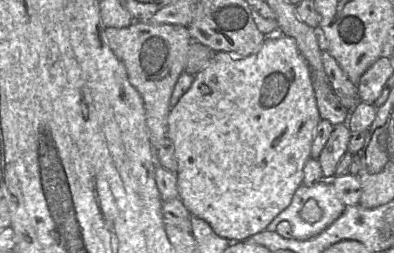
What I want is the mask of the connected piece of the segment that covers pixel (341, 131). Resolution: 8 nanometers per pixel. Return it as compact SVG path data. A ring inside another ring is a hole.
M341 123L334 126L318 158L323 171L324 180L330 180L335 177L337 165L342 156L347 152L350 137L351 131L346 124Z

